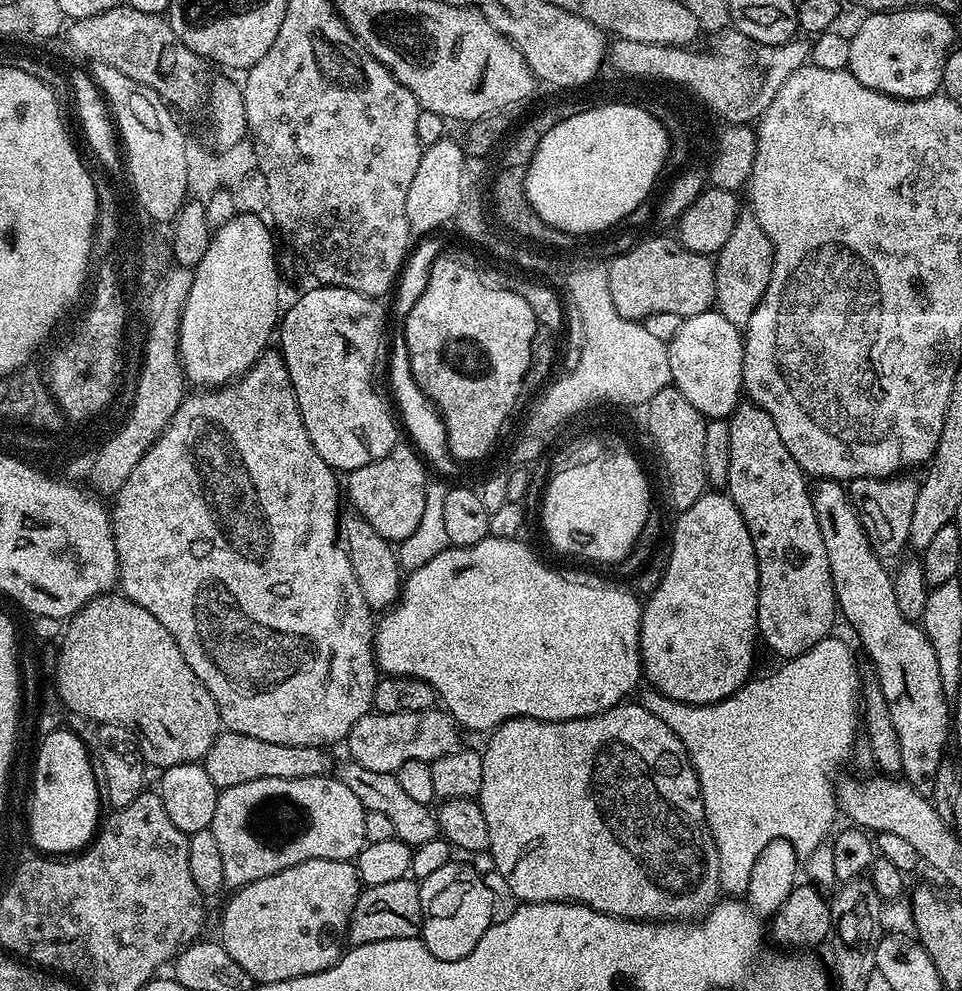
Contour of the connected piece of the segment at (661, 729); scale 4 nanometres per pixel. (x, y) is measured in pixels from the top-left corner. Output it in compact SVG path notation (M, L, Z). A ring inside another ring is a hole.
M625 702L602 714L562 722L519 716L500 725L487 740L488 745L482 748L482 790L478 803L482 814L486 814L486 826L490 829L488 851L494 858L495 875L504 879L505 886L517 896L517 901L537 904L567 900L573 904L586 904L611 916L621 916L623 920L649 922L692 922L703 917L717 903L722 892L718 850L708 832L700 783L686 754L686 746L682 746L678 734L674 734L674 730L670 730L662 718L654 718L654 714L650 714L650 710L638 702Z

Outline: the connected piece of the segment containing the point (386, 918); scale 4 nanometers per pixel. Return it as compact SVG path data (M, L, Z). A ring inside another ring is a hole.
M405 878L398 882L386 882L383 886L365 887L350 914L349 945L386 942L387 940L414 940L424 931L424 911L420 886L415 879Z

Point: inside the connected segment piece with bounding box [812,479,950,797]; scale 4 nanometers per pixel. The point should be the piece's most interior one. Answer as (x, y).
(903, 655)

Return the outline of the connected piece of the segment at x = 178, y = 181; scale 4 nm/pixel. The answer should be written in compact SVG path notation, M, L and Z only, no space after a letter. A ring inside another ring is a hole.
M93 63L90 75L114 117L114 127L122 145L122 160L130 177L131 195L136 197L142 209L157 225L167 225L175 220L180 207L190 196L186 178L189 137L184 137L173 109L154 90L134 82L134 78L126 78L126 74L118 74L114 66Z

